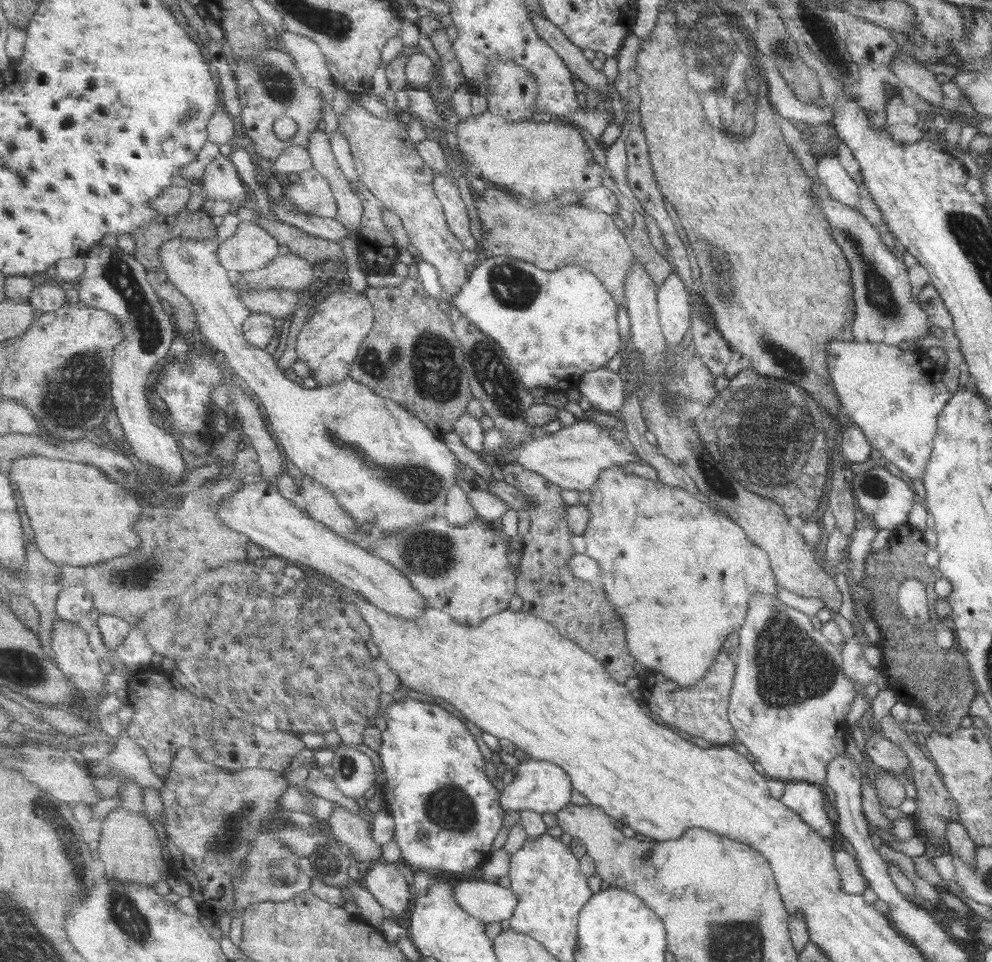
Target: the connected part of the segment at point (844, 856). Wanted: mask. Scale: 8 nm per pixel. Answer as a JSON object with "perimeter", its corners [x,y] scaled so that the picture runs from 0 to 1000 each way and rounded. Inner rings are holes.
{"perimeter":[[[846,880],[840,885],[840,894],[847,911],[847,923],[855,929],[869,930],[873,925],[874,915],[869,911],[863,892]]]}

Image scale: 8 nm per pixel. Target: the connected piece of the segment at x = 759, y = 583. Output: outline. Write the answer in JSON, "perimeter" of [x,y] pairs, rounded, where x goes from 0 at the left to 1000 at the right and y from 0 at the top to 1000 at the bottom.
{"perimeter":[[[629,483],[619,484],[611,489],[603,502],[600,503],[593,527],[597,529],[597,541],[595,541],[593,553],[590,555],[593,562],[592,575],[607,586],[608,599],[604,606],[607,613],[615,617],[615,625],[623,631],[623,635],[627,637],[627,641],[630,643],[631,652],[634,654],[635,677],[649,689],[649,692],[671,700],[671,703],[677,704],[680,709],[692,713],[704,710],[704,707],[712,702],[712,698],[720,692],[720,687],[724,685],[724,680],[727,680],[729,676],[732,662],[736,657],[745,657],[751,649],[752,635],[756,634],[755,623],[759,617],[767,615],[767,617],[776,617],[781,621],[783,619],[782,605],[773,575],[752,557],[751,551],[742,542],[739,542],[732,534],[718,530],[716,526],[712,526],[704,518],[696,516],[696,511],[690,507],[678,506],[666,498],[655,499],[655,497],[635,493],[635,491],[631,491]]]}

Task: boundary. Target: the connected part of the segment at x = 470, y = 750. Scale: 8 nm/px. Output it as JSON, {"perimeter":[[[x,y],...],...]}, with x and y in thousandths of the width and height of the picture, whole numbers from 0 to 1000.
{"perimeter":[[[410,725],[405,730],[399,730],[396,734],[392,734],[388,740],[391,757],[386,760],[387,771],[385,780],[382,784],[386,791],[386,798],[390,809],[390,815],[387,817],[387,827],[389,830],[390,839],[393,840],[399,852],[399,871],[406,884],[407,894],[417,901],[439,902],[452,906],[478,906],[482,900],[486,901],[495,891],[498,877],[508,861],[510,854],[510,841],[504,834],[506,825],[500,819],[500,815],[494,811],[492,802],[490,802],[490,788],[478,767],[478,763],[474,761],[472,755],[466,746],[462,746],[460,742],[446,736],[442,732],[433,732],[433,730],[423,730],[417,726]]]}

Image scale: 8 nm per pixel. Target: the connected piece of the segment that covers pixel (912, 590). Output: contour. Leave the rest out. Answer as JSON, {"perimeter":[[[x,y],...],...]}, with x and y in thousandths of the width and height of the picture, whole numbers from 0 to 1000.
{"perimeter":[[[912,603],[903,622],[905,635],[917,648],[927,651],[938,643],[936,622],[932,610],[925,603]]]}

